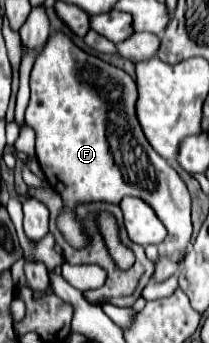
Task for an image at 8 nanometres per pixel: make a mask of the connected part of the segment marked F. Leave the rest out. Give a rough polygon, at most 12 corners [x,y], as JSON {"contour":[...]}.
{"contour":[[63,31],[27,125],[73,247],[83,201],[139,197],[191,239],[187,185],[137,121],[137,85]]}

